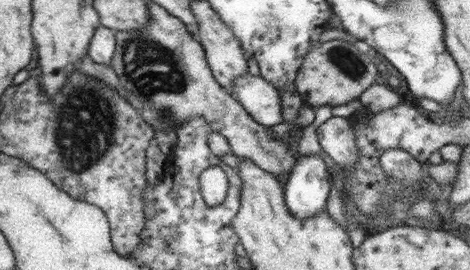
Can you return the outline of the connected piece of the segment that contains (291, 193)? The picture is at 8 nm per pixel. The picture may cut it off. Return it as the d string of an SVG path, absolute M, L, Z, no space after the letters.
M316 154L298 155L295 164L285 183L285 204L297 218L307 218L326 209L329 171Z

